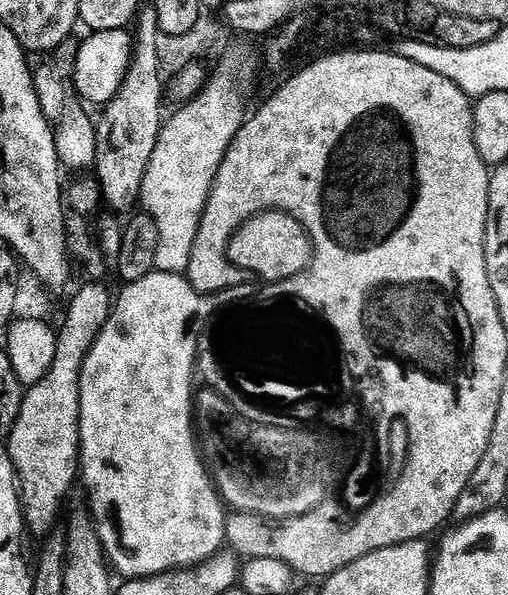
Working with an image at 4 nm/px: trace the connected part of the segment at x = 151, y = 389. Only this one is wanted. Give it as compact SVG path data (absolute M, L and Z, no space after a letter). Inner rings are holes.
M153 271L144 278L138 279L134 284L134 290L136 290L136 317L124 317L121 321L108 320L96 337L80 372L80 469L82 485L84 481L85 487L88 488L88 497L92 500L90 516L109 566L117 574L120 572L121 578L147 579L159 577L169 571L181 571L200 565L221 552L226 545L224 540L226 505L214 481L208 478L208 473L204 470L204 461L196 450L196 437L192 434L192 385L194 386L194 370L197 368L197 349L202 340L197 330L209 307L209 298L194 289L188 282L187 276L178 273Z

